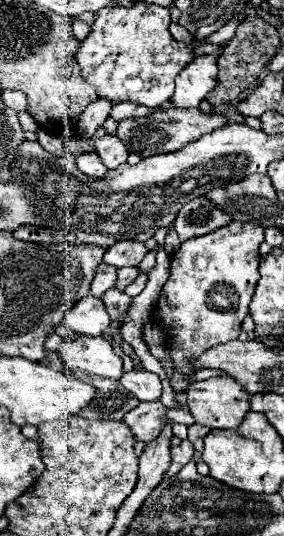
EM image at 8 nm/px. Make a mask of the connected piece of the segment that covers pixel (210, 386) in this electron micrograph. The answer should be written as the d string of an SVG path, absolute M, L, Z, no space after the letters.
M228 375L212 377L206 381L196 381L188 387L186 395L188 395L186 403L196 423L206 425L210 429L234 429L244 421L246 413L250 411L250 401L248 401L250 395L244 391L244 387L240 387L240 383L236 383L236 379Z

